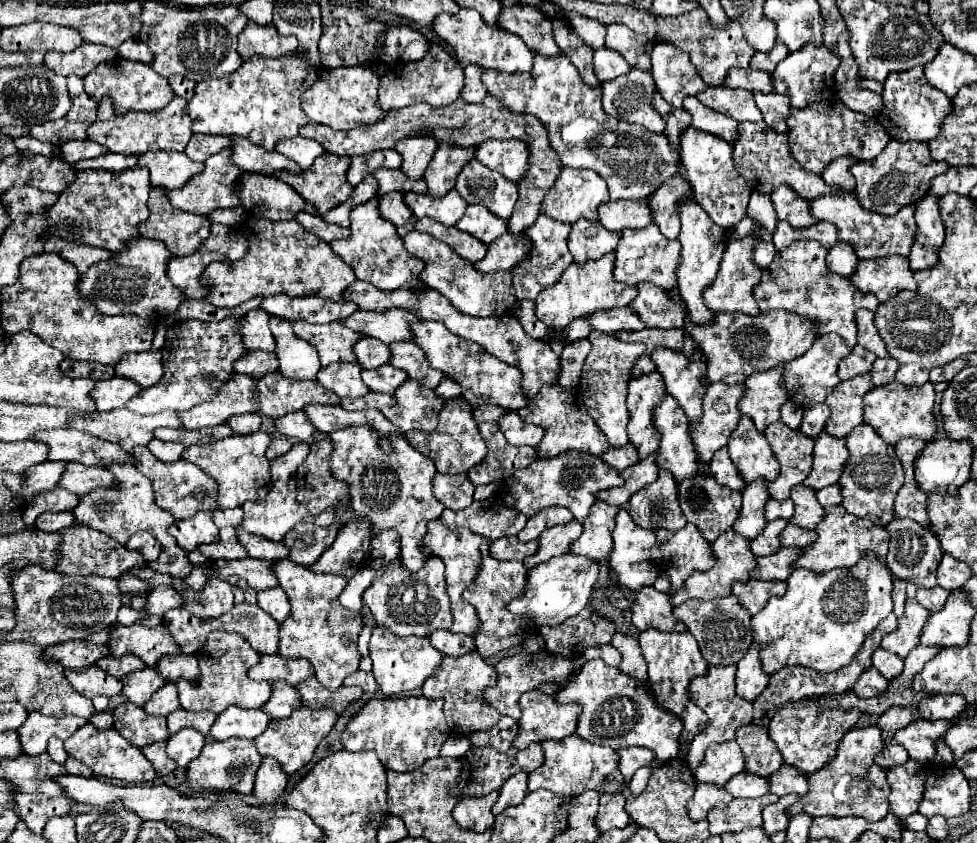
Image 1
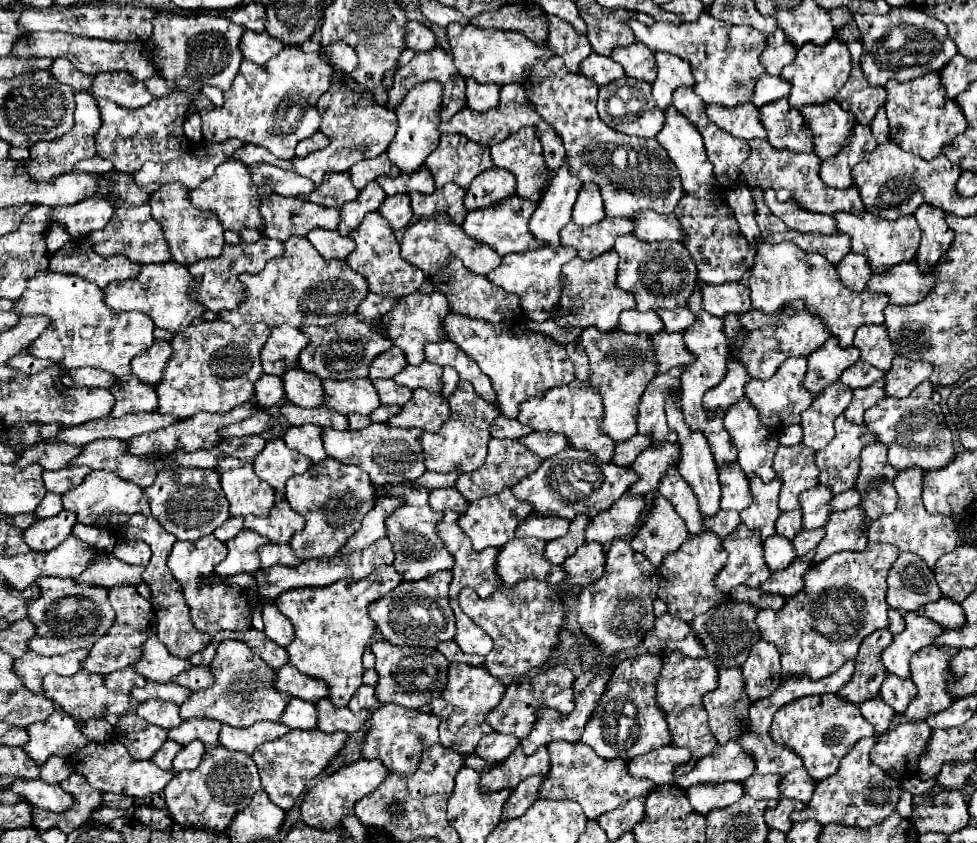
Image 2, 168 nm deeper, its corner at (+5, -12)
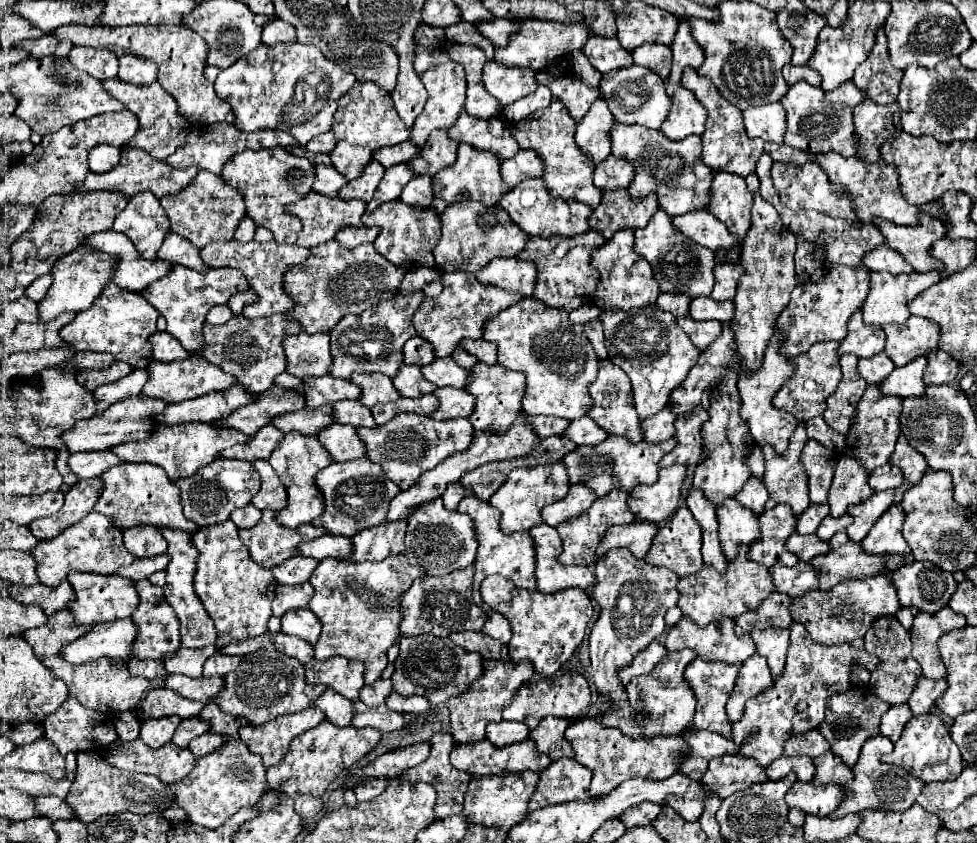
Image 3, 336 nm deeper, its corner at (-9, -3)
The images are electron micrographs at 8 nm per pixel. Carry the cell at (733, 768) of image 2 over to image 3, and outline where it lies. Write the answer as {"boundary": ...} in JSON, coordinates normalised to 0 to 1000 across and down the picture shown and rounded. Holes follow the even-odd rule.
{"boundary":[[[811,739],[809,744],[809,767],[802,798],[792,808],[790,815],[774,824],[772,829],[764,832],[764,843],[757,855],[749,860],[749,877],[755,884],[755,896],[764,896],[776,903],[776,907],[784,910],[792,900],[800,896],[805,877],[811,872],[823,870],[833,865],[841,851],[845,839],[845,827],[852,820],[866,820],[870,817],[870,786],[880,784],[888,796],[897,794],[899,782],[886,772],[874,772],[870,765],[856,765],[856,767],[841,767],[825,753],[825,746],[819,739]],[[823,832],[827,841],[823,846],[815,846],[815,836]]]}

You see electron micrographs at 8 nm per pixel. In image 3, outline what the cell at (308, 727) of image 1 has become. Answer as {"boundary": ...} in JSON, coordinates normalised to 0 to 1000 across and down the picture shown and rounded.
{"boundary":[[[330,855],[325,862],[305,872],[293,888],[293,896],[289,896],[289,905],[274,912],[274,934],[291,941],[297,948],[303,948],[307,943],[328,945],[338,926],[342,926],[352,912],[373,898],[389,879],[389,874],[391,870],[381,862],[344,862],[336,855]]]}

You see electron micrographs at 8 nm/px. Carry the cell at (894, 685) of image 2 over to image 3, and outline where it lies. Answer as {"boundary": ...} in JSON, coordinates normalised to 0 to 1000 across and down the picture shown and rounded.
{"boundary":[[[948,803],[940,805],[940,815],[936,815],[936,824],[931,824],[931,829],[929,829],[933,846],[944,848],[944,846],[954,843],[956,832],[964,824],[964,820],[968,820],[966,805],[960,805],[960,808],[954,808]]]}

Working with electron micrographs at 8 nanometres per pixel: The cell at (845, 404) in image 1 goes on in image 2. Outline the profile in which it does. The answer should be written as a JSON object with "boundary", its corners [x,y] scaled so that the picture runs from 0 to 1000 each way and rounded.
{"boundary":[[[897,451],[893,458],[888,460],[880,460],[874,463],[874,472],[870,477],[870,482],[864,486],[864,493],[868,493],[868,498],[882,503],[884,489],[886,484],[897,482],[899,477],[903,477],[907,472],[907,463],[905,463],[905,451]]]}

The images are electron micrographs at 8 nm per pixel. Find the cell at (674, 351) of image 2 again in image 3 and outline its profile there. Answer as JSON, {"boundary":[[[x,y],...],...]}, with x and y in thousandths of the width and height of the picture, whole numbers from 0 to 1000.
{"boundary":[[[694,376],[692,381],[716,416],[727,412],[727,407],[739,395],[739,383],[735,381],[710,381],[706,376]]]}

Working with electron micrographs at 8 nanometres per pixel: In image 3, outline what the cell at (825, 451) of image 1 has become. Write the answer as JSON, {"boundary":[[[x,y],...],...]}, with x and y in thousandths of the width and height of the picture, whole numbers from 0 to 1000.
{"boundary":[[[888,457],[882,473],[878,476],[874,499],[870,511],[866,514],[866,528],[862,535],[868,537],[876,549],[882,549],[888,563],[897,554],[909,549],[909,542],[915,535],[915,526],[921,516],[921,502],[919,502],[921,488],[923,488],[923,473],[915,469],[903,469],[899,457]]]}

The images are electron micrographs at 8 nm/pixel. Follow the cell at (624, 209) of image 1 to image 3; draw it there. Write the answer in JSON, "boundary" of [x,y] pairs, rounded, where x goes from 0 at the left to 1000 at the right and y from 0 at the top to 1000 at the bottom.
{"boundary":[[[706,250],[698,257],[688,257],[688,265],[694,274],[698,274],[708,286],[735,298],[735,295],[749,295],[757,286],[749,281],[741,265],[737,265],[729,253],[725,250]]]}

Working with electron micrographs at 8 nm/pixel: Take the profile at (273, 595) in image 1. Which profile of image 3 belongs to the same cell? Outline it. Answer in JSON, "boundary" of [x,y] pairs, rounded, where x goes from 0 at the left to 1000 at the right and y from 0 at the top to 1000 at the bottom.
{"boundary":[[[309,720],[307,725],[295,725],[293,730],[289,730],[289,751],[303,753],[321,765],[328,756],[328,737],[313,720]]]}

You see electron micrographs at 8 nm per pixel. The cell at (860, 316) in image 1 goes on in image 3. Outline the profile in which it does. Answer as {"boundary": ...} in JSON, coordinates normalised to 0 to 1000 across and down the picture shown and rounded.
{"boundary":[[[931,376],[921,386],[903,388],[907,395],[905,419],[923,435],[940,421],[948,421],[954,414],[960,414],[960,386],[952,383],[946,376]]]}

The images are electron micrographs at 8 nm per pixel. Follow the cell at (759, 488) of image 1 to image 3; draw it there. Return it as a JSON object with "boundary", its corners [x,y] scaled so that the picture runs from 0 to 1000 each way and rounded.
{"boundary":[[[817,504],[813,516],[809,518],[809,530],[805,533],[805,537],[794,540],[788,530],[780,533],[784,542],[784,561],[780,571],[788,585],[788,592],[792,592],[794,597],[807,597],[815,613],[821,611],[821,606],[829,599],[825,561],[821,559],[821,552],[817,547],[825,523],[827,518],[823,504]]]}

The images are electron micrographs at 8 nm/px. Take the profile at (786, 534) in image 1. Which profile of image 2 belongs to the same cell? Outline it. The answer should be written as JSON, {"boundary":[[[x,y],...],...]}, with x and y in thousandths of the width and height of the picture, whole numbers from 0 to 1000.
{"boundary":[[[843,626],[821,629],[819,633],[815,633],[815,638],[811,641],[811,645],[813,645],[817,660],[825,660],[825,655],[829,655],[831,650],[835,650],[841,638],[843,638]]]}

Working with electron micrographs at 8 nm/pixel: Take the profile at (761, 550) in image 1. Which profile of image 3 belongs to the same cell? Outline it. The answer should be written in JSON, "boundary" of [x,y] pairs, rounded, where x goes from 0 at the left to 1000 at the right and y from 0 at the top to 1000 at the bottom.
{"boundary":[[[811,632],[807,637],[805,649],[809,649],[809,656],[817,658],[819,665],[829,665],[835,658],[850,654],[847,644],[839,642],[835,635],[817,635],[817,632]]]}

